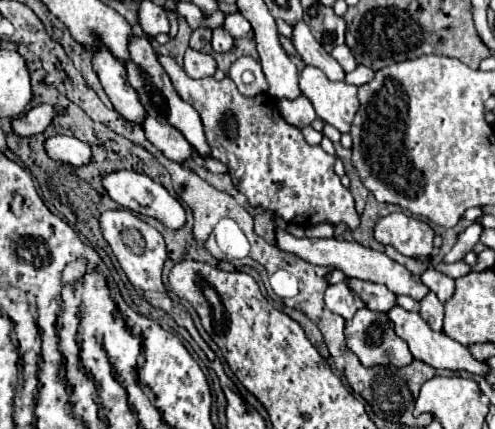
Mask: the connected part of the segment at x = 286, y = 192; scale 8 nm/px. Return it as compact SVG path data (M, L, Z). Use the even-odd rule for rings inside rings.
M157 54L157 60L169 74L179 96L201 116L211 156L229 168L233 184L247 196L251 206L261 206L301 228L319 222L345 222L351 230L359 226L353 196L333 172L335 158L321 146L309 146L299 128L287 124L279 116L275 98L269 94L247 98L239 94L231 78L221 82L215 78L193 80L173 58Z

